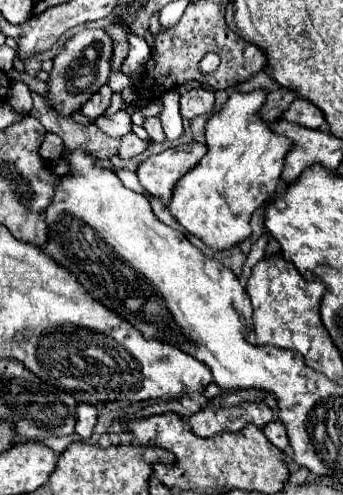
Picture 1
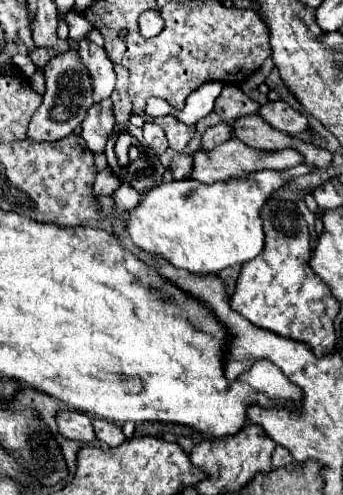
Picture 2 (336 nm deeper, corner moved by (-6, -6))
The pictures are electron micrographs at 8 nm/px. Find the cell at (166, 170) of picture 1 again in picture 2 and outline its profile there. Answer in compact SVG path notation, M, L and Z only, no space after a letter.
M230 138L210 152L196 150L194 152L194 172L190 178L196 178L200 182L218 182L218 180L230 180L230 178L244 178L256 170L286 170L286 168L294 168L302 162L304 162L304 156L298 150L292 150L292 148L284 148L278 152L252 150L244 142Z

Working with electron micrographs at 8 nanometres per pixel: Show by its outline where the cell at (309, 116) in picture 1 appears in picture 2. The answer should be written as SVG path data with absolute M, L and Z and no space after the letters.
M284 100L266 102L260 108L260 116L276 130L286 134L298 134L308 130L308 120L302 112L294 110L292 106L284 106Z

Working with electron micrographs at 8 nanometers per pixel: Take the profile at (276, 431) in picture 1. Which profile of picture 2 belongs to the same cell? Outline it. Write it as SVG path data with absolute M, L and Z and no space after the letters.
M276 446L274 454L272 454L272 468L284 468L292 464L292 454L288 450L284 450L282 446Z

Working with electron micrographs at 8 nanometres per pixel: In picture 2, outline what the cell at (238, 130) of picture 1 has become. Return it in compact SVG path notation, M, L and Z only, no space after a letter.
M300 164L292 170L272 170L272 172L258 172L258 174L248 174L245 178L232 178L228 181L214 182L212 186L206 186L196 180L172 180L164 182L156 188L152 188L144 200L130 212L128 218L128 234L134 246L148 254L158 254L164 260L168 260L174 268L186 270L190 274L216 274L228 266L234 264L244 264L252 258L256 258L262 252L264 246L264 230L262 230L262 220L260 220L260 208L266 202L266 198L278 190L282 184L286 184L294 176L304 176L310 174L312 166Z

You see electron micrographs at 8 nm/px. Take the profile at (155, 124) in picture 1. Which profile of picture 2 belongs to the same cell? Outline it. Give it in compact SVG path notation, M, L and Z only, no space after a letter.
M180 154L172 160L170 164L170 170L172 170L172 178L174 180L182 180L182 178L188 178L192 174L192 156L188 154Z

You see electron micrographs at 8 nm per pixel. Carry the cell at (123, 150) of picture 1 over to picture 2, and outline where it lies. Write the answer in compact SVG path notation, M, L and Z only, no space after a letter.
M106 168L106 170L98 172L96 182L94 182L94 186L92 186L92 192L94 192L96 198L98 198L98 196L112 196L114 190L118 190L118 186L120 186L118 178L112 174L110 168Z

